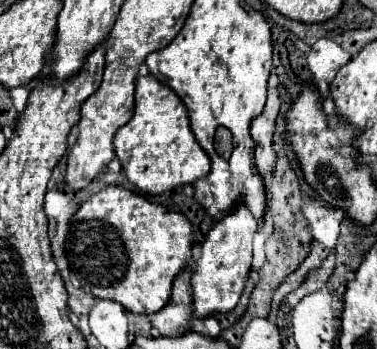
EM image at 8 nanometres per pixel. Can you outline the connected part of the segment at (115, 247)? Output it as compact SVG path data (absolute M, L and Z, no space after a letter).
M108 185L94 193L86 203L82 203L72 217L66 237L66 257L82 287L88 289L94 297L118 301L130 313L152 315L168 303L174 277L192 263L192 241L192 225L182 213L168 211L162 205L150 203L136 191Z

